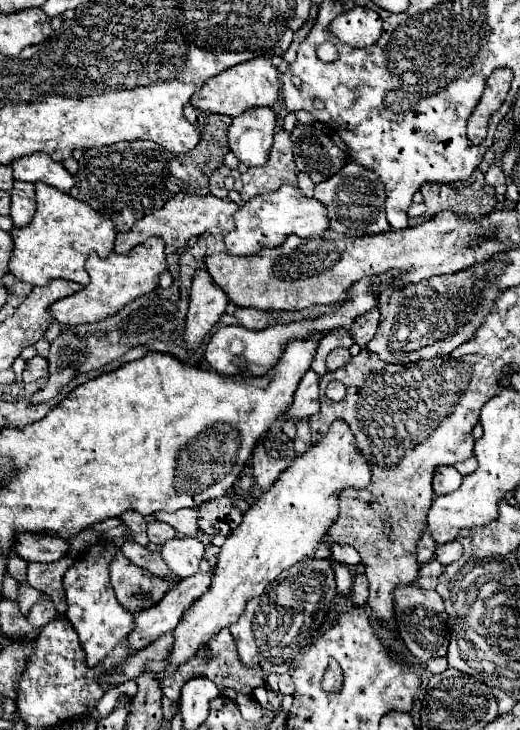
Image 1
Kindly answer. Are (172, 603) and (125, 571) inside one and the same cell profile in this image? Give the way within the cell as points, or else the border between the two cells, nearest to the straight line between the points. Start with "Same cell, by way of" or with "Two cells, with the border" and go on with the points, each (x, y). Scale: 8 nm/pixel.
Two cells, with the border (135, 616), (154, 605), (158, 605), (166, 596), (171, 585)

